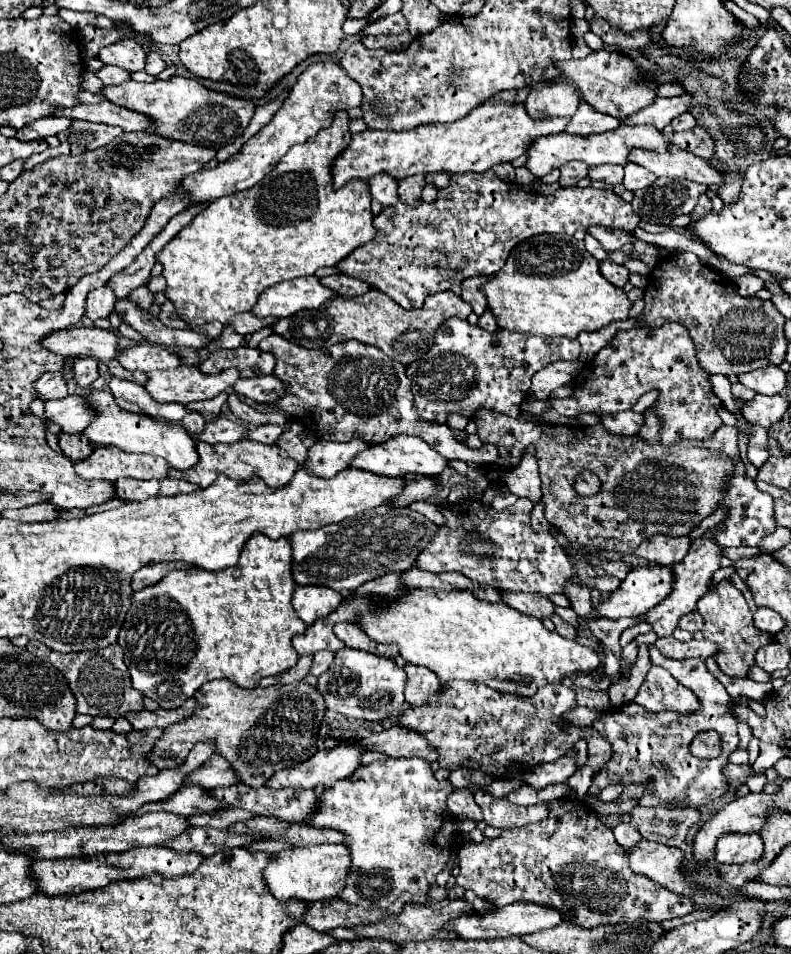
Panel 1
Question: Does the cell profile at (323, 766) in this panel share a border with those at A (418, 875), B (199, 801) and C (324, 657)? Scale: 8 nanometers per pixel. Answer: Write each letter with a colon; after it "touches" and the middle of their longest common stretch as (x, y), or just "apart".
A: touches (342, 779)
B: apart
C: apart

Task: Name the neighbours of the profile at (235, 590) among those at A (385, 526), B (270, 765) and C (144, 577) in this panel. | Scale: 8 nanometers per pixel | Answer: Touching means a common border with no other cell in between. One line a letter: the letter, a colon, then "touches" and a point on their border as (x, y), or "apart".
A: touches (291, 562)
B: touches (227, 679)
C: touches (158, 581)

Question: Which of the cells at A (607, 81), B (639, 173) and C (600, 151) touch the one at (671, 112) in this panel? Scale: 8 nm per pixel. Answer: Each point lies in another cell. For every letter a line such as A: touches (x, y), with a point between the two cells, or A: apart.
A: touches (640, 109)
B: apart
C: touches (645, 124)

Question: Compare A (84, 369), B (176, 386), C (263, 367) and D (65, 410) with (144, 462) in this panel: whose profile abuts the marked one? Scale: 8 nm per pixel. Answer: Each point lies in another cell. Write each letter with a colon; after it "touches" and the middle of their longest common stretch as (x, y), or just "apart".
A: apart
B: apart
C: apart
D: apart

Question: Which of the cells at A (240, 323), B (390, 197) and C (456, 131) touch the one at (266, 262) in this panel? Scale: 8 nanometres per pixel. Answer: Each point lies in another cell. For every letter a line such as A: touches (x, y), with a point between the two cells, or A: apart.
A: touches (237, 314)
B: touches (369, 190)
C: touches (332, 165)

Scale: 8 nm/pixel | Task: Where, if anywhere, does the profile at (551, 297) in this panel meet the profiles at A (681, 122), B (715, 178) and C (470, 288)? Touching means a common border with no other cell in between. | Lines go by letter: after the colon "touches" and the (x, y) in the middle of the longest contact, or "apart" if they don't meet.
A: apart
B: apart
C: touches (483, 292)

